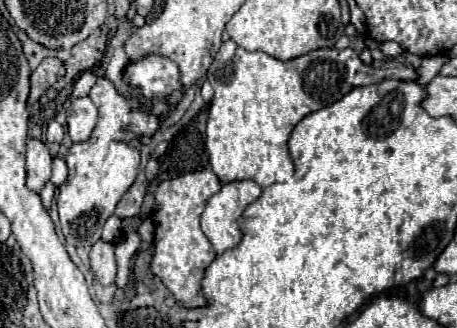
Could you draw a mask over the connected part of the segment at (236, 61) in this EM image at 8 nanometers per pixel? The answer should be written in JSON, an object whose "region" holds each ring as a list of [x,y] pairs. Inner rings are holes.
{"region":[[[233,40],[221,44],[209,72],[215,96],[209,106],[207,150],[213,172],[221,184],[253,180],[261,188],[285,182],[295,174],[295,164],[287,142],[293,128],[313,110],[343,98],[351,88],[375,84],[383,78],[417,80],[419,72],[401,60],[385,60],[383,66],[365,66],[351,48],[321,48],[289,62],[281,62],[265,52],[247,52]]]}

